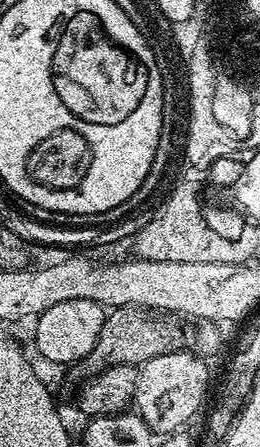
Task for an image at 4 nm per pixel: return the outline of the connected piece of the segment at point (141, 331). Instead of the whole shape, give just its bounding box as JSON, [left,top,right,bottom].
[67,306,195,385]

